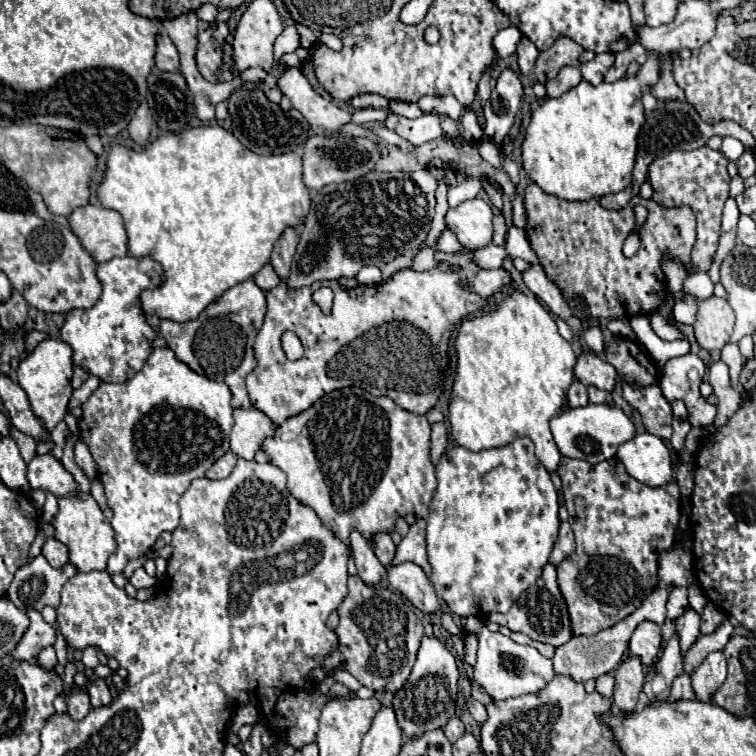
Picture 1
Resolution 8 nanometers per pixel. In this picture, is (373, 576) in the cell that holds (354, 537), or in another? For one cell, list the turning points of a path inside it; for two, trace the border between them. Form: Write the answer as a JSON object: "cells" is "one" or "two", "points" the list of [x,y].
{"cells":"one","points":[[368,556]]}

